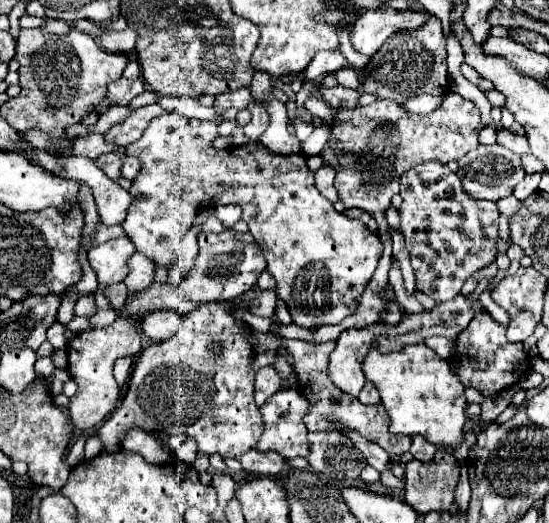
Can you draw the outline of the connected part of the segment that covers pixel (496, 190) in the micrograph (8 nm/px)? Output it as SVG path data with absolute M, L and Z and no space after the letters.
M480 145L478 149L472 149L468 155L464 155L464 159L458 161L456 173L460 175L464 191L472 195L472 199L488 199L488 201L498 201L502 197L512 195L516 183L520 183L524 177L516 155L502 145L490 145L490 147Z

